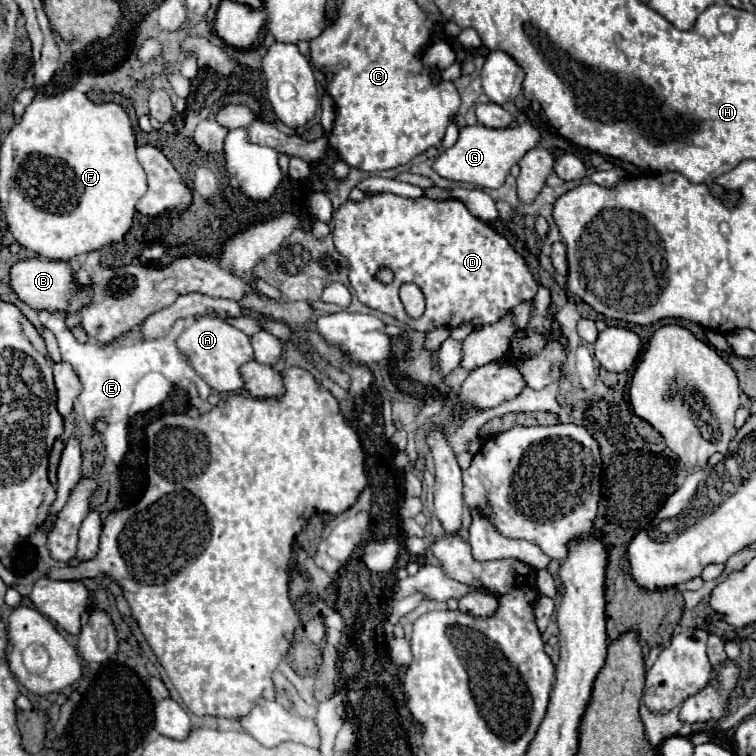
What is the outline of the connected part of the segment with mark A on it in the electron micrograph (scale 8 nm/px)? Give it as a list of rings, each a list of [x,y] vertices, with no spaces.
[[[200,316],[196,322],[182,332],[178,338],[178,346],[182,352],[190,354],[190,362],[196,372],[216,390],[216,392],[234,392],[244,386],[238,368],[244,362],[252,360],[252,346],[244,332],[228,326],[224,318],[218,316]]]

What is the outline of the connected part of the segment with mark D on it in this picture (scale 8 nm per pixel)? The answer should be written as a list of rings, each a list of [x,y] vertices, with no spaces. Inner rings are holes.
[[[374,194],[360,202],[346,202],[334,212],[334,244],[350,262],[350,284],[354,294],[362,304],[394,316],[406,322],[414,330],[432,330],[436,326],[456,328],[466,320],[472,320],[476,328],[496,322],[506,310],[514,308],[524,300],[536,296],[538,284],[532,278],[524,258],[508,244],[506,238],[496,234],[486,222],[474,218],[468,208],[458,200],[430,200],[422,198],[402,198],[396,194]],[[388,266],[394,270],[394,280],[390,284],[380,284],[376,280],[376,270]],[[404,282],[414,282],[422,288],[426,296],[426,310],[420,318],[410,318],[400,302],[398,288]]]

